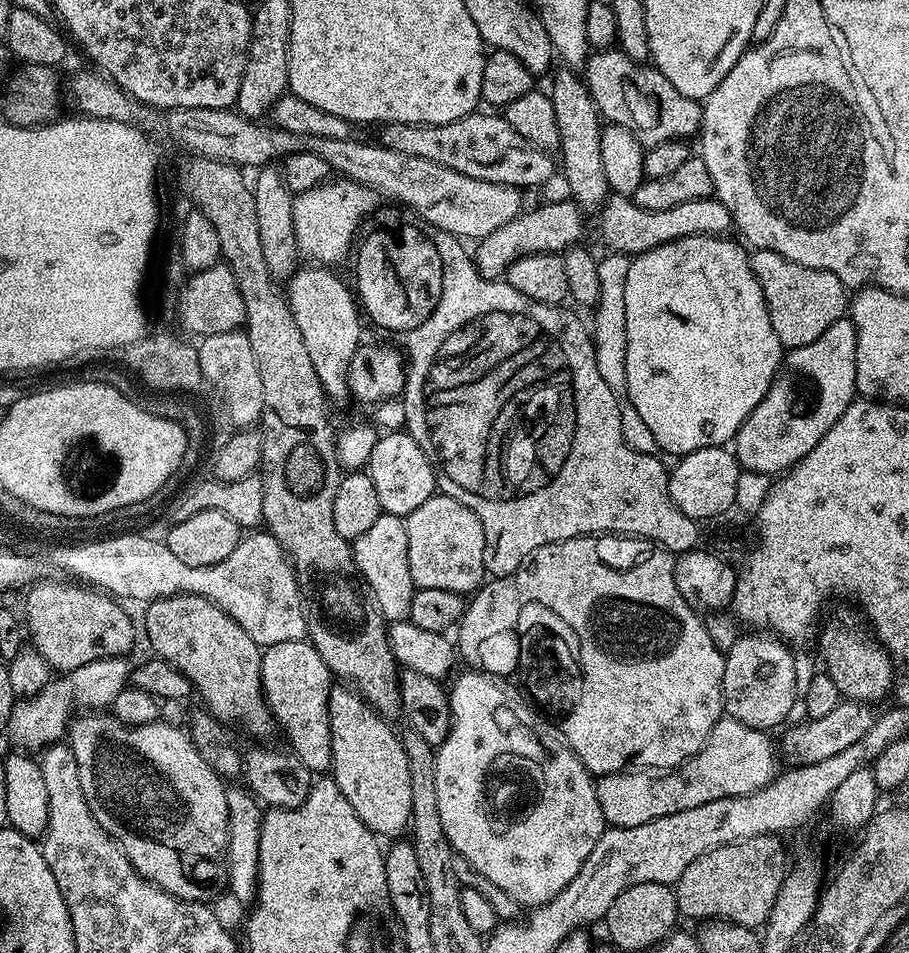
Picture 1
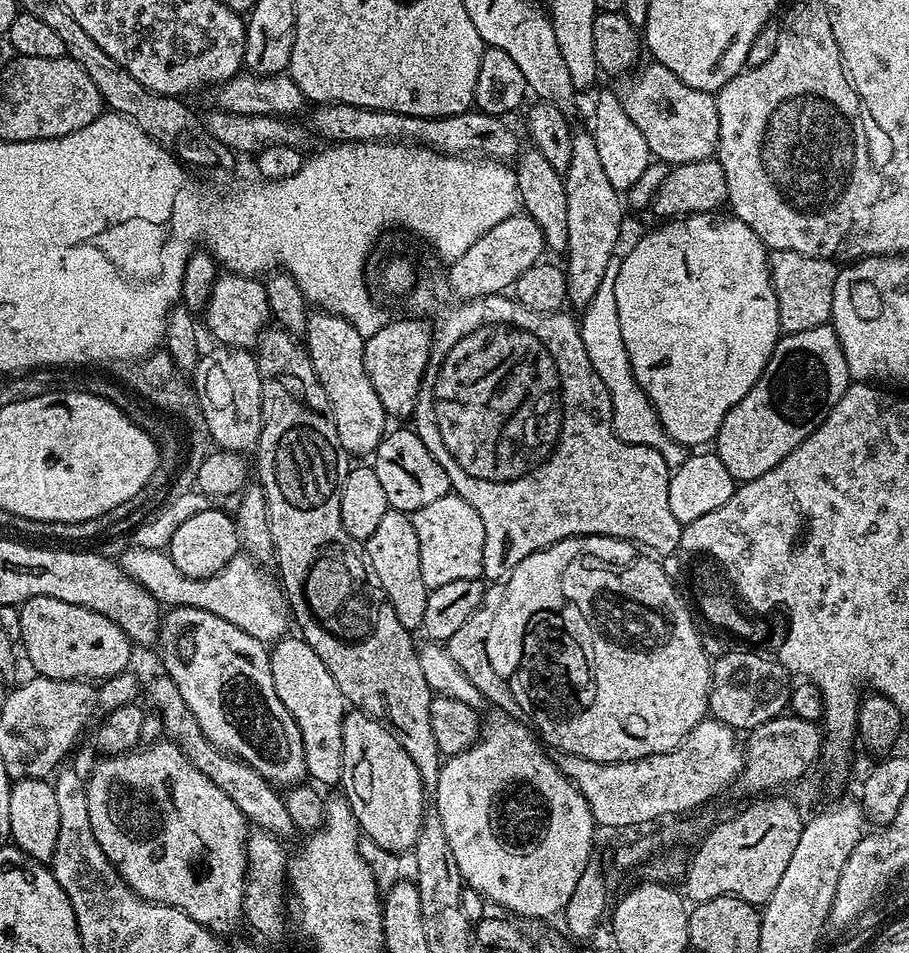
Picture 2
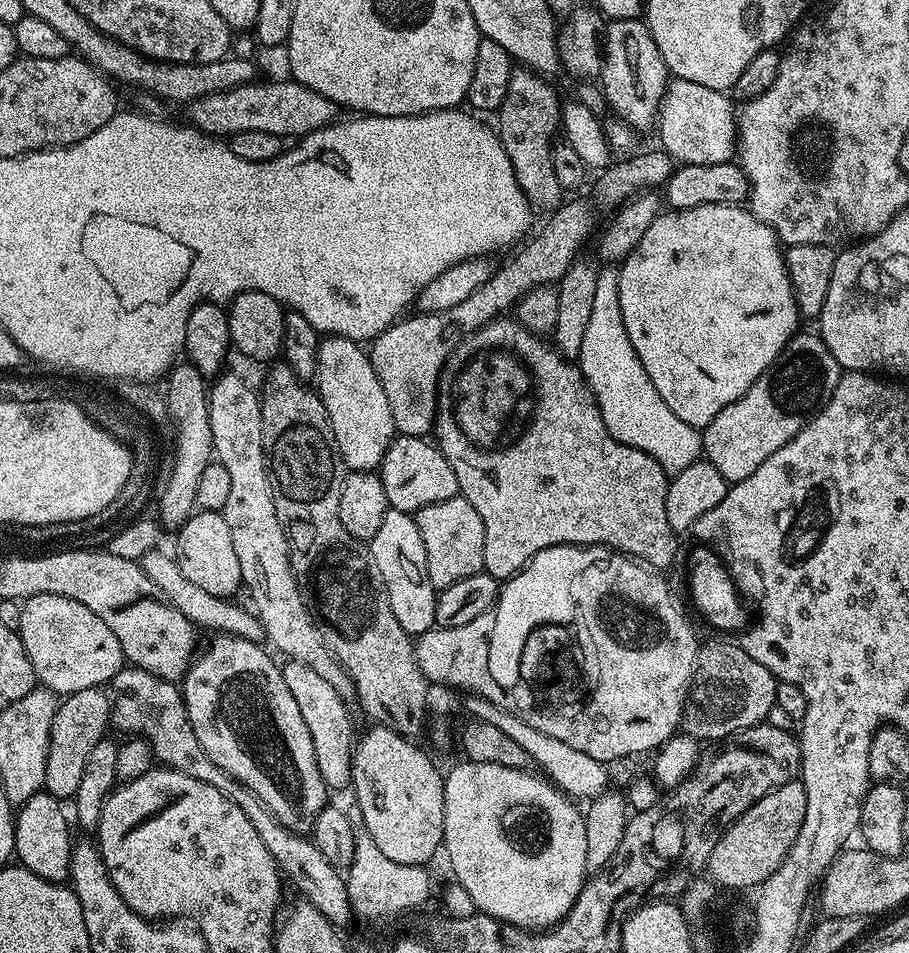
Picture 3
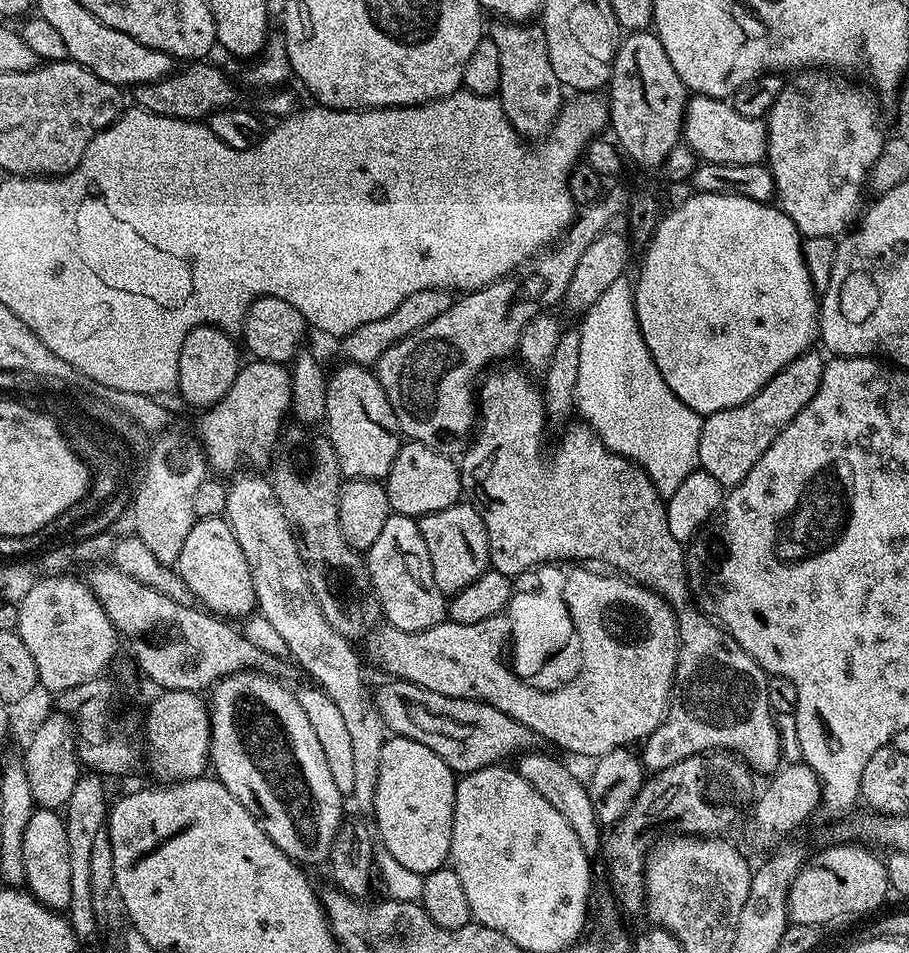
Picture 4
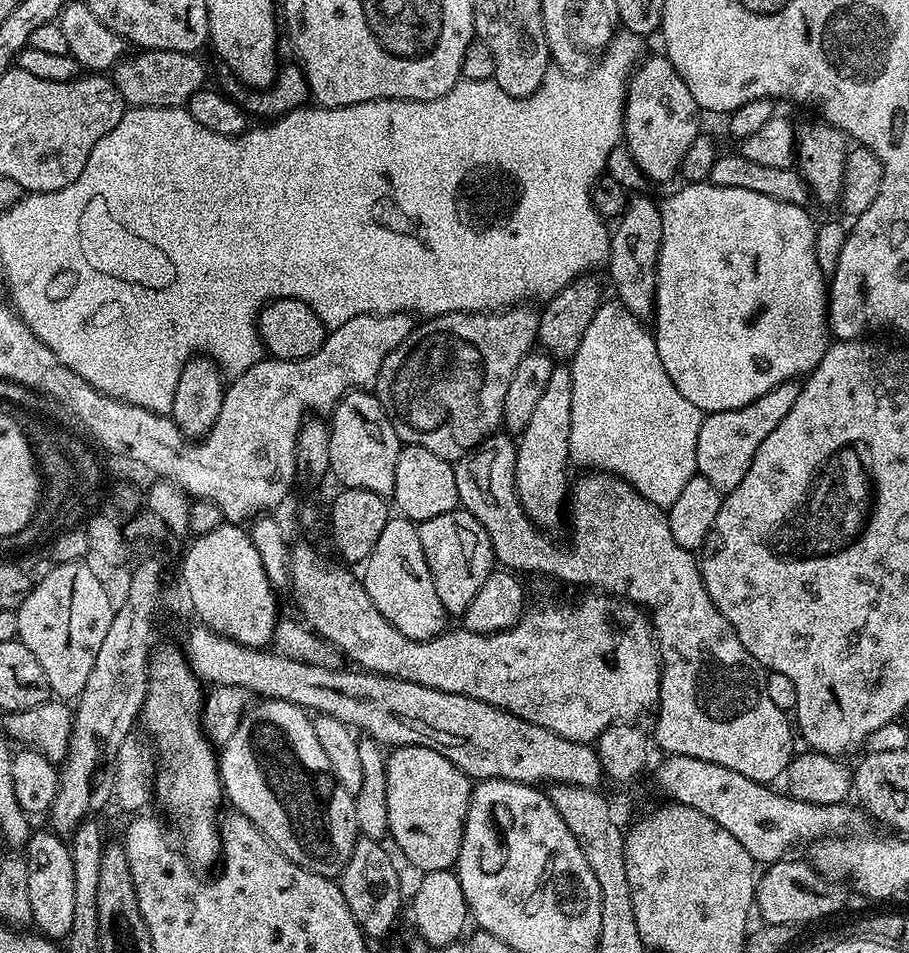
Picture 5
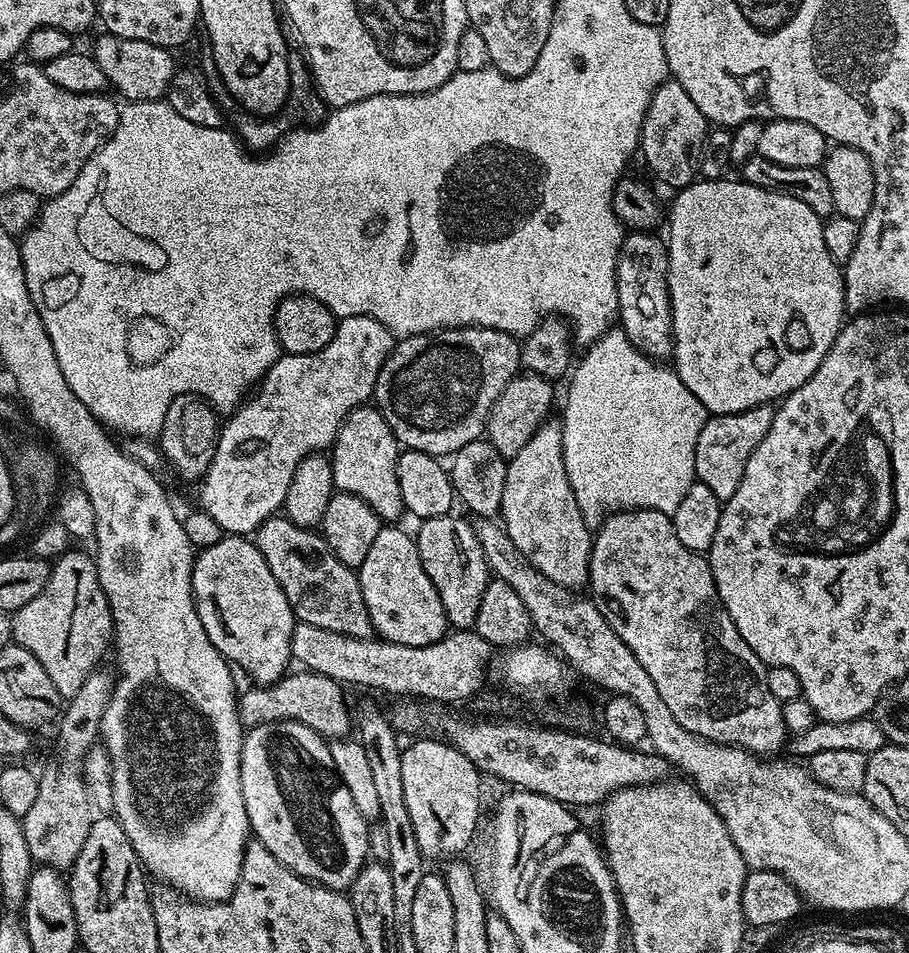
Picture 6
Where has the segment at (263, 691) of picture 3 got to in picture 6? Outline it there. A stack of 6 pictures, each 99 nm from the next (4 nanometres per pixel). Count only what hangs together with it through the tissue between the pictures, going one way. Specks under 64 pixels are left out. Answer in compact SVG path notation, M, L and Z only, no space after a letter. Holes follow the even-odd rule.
M270 721L268 724L249 727L244 733L244 745L240 755L242 802L246 806L246 818L248 819L251 835L255 837L259 844L266 846L266 850L270 850L270 854L274 854L274 858L278 858L278 862L282 862L291 872L298 874L303 880L310 880L313 884L321 884L323 888L348 890L351 889L354 878L358 878L358 874L364 869L364 865L369 863L370 845L368 834L370 824L358 810L358 806L354 806L354 798L350 798L350 790L346 790L346 786L338 778L334 758L330 758L328 745L329 741L327 739L312 730L310 726L303 725L302 722L298 721Z

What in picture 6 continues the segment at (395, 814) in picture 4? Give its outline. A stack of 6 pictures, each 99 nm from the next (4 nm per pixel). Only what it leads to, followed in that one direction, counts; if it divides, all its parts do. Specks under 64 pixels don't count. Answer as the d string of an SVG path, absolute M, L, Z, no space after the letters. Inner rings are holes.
M416 738L411 741L412 744L403 749L400 753L402 758L402 794L406 794L406 810L410 810L410 822L414 822L414 835L418 837L418 850L422 850L422 854L429 861L442 860L447 855L450 858L459 857L460 852L464 852L472 844L472 839L476 836L476 827L480 824L480 780L482 781L482 773L474 766L474 762L470 762L470 758L466 758L466 754L462 754L462 750L458 750L454 746L445 744L442 740L434 740L431 738Z

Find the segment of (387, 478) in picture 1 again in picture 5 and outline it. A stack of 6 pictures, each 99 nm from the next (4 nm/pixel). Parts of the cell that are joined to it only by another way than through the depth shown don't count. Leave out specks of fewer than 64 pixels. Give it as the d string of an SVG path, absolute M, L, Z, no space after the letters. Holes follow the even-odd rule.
M404 444L398 454L398 466L394 466L394 490L391 499L394 501L395 511L413 522L438 518L438 514L457 511L460 499L453 461L442 459L438 454L426 450L426 446Z

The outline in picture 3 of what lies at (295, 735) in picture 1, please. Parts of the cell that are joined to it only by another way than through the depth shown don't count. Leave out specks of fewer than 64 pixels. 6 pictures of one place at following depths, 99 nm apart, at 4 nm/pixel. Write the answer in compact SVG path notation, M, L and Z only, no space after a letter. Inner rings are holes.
M289 659L283 665L284 681L294 694L294 702L298 702L298 710L310 730L310 739L314 741L314 762L318 762L318 774L322 774L322 782L329 790L347 789L352 783L352 716L343 697L326 682L315 670L310 670L302 662Z

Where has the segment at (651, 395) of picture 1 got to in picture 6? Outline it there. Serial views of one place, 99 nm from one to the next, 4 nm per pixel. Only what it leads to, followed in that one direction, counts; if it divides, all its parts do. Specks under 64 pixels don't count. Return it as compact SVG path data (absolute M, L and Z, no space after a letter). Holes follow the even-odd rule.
M721 178L721 179L719 179L719 180L701 180L701 179L697 179L697 181L696 181L696 183L695 183L695 184L688 184L688 185L686 185L686 187L685 187L685 188L681 188L681 189L679 189L679 191L677 191L677 192L676 192L676 193L675 193L675 195L673 195L673 196L676 196L676 197L674 197L674 198L673 198L673 200L672 200L672 208L671 208L671 204L670 204L670 211L669 211L669 212L668 212L668 213L667 213L667 216L666 216L666 228L667 228L667 224L668 224L668 236L667 236L667 235L666 235L666 243L667 243L667 246L668 246L668 289L669 289L669 290L670 290L670 302L671 302L671 303L672 303L672 355L671 355L671 359L672 359L672 360L673 360L673 361L675 361L675 360L676 360L676 364L675 364L675 363L674 363L674 371L676 371L676 373L677 373L677 374L678 374L678 378L682 378L682 382L686 382L686 390L690 390L690 394L694 394L694 398L698 398L698 402L702 402L702 406L703 406L703 407L704 407L704 408L705 408L705 410L707 410L707 411L708 411L708 413L709 413L709 414L711 414L711 415L713 415L713 416L725 416L725 415L726 415L726 414L738 414L738 413L739 413L739 412L741 412L741 411L742 411L742 410L750 410L750 409L751 409L751 408L753 408L753 407L754 407L754 406L758 406L758 405L759 405L759 404L772 404L772 403L773 403L773 402L779 402L779 401L781 401L781 400L783 400L783 399L784 399L784 397L785 397L785 396L789 396L789 394L790 394L790 393L791 393L791 392L793 392L793 391L794 391L794 390L798 390L798 386L802 386L802 382L806 382L806 378L810 378L810 374L814 374L814 370L818 370L818 366L819 366L819 365L820 365L820 363L821 363L821 362L822 362L822 358L826 358L826 354L827 354L827 353L828 353L828 351L829 351L829 350L830 350L830 346L834 346L834 338L838 338L838 334L839 334L839 333L840 333L840 330L841 330L841 328L843 328L843 327L844 327L844 325L845 325L845 323L846 323L846 309L845 309L845 306L844 306L844 273L843 273L843 271L842 271L842 268L841 268L841 265L839 265L839 264L837 264L837 262L836 262L836 260L835 260L835 259L834 259L834 258L830 258L830 250L826 250L826 238L825 238L825 237L824 237L824 220L823 220L823 219L822 219L822 217L820 217L820 216L819 216L819 215L818 215L818 214L814 214L814 210L810 210L810 206L806 206L806 202L798 202L798 198L790 198L790 197L789 197L789 196L787 196L787 195L786 195L786 194L782 194L782 193L781 193L781 192L767 192L767 191L766 191L766 190L762 190L762 189L761 189L761 188L759 188L759 187L758 187L758 186L750 186L750 185L749 185L749 184L746 184L746 183L744 183L744 181L743 181L743 179L740 179L740 178L736 178L736 180L728 180L728 179L729 179L729 178Z

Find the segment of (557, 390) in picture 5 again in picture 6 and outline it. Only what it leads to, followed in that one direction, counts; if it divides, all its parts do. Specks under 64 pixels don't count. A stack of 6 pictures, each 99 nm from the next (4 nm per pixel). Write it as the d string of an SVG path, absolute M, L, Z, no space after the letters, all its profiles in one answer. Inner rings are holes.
M552 423L541 424L534 438L507 461L499 519L506 534L510 534L510 542L514 542L535 570L562 588L580 590L588 582L594 532L584 521L580 503L568 481L560 424Z

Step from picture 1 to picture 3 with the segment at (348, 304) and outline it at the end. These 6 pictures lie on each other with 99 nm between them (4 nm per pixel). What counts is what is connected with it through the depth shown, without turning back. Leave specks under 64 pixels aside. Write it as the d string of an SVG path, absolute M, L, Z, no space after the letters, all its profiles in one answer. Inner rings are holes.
M350 338L321 339L314 388L326 406L343 467L354 472L371 472L379 469L397 430L394 414L390 414L390 401L386 399L386 390L382 390L382 382L378 382L371 355L360 348L363 347Z

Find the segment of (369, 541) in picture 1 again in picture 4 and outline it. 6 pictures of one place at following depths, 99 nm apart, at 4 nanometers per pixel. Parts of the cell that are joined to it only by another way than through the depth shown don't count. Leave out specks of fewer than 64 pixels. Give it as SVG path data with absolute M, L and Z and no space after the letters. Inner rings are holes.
M393 514L386 518L386 526L378 533L374 546L366 553L368 576L372 580L371 591L378 598L383 619L403 632L425 632L445 623L446 597L434 582L434 570L430 570L430 550L426 550L426 538L422 538L419 523L413 517Z

